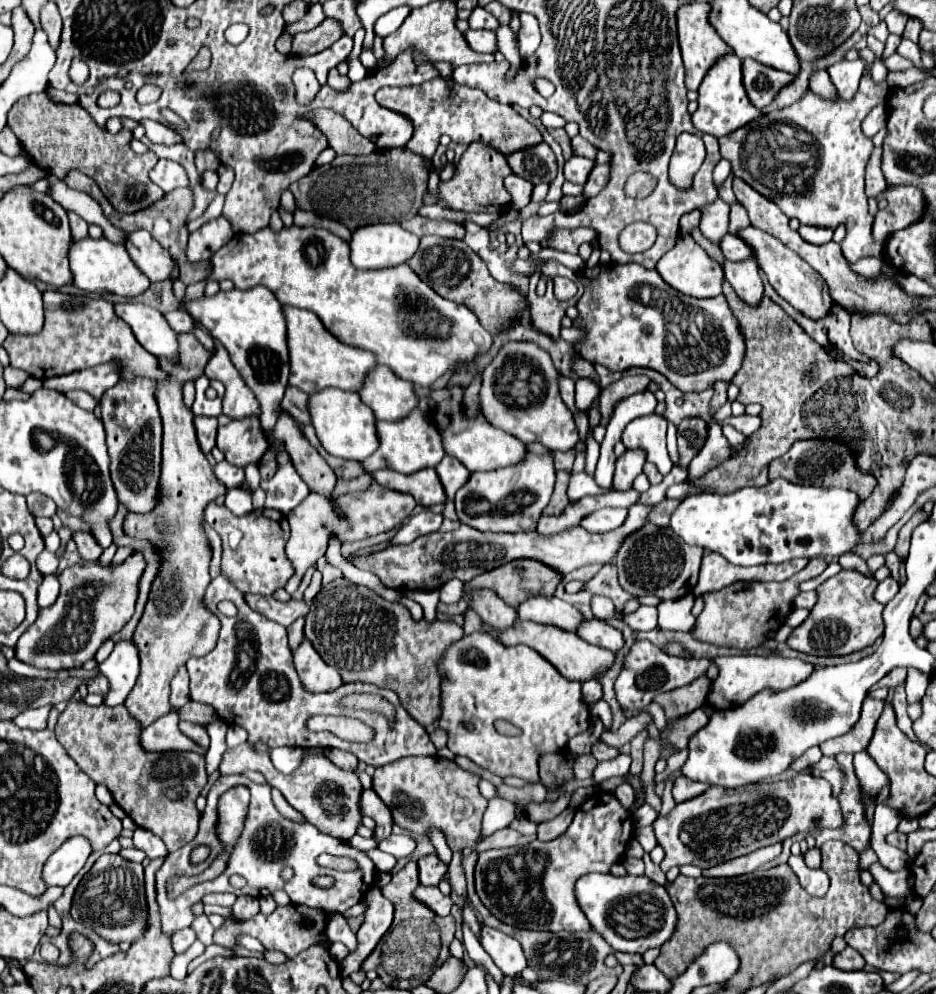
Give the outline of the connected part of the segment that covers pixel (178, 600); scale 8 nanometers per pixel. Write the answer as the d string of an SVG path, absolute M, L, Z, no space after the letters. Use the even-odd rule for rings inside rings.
M182 333L182 335L178 335L178 357L180 357L178 365L174 361L158 359L158 365L166 373L166 377L162 381L156 381L156 391L154 391L163 426L162 479L160 479L162 481L162 501L150 513L130 513L124 523L124 531L130 537L146 539L146 541L154 543L162 555L160 575L152 585L150 599L144 609L144 617L140 619L136 633L134 633L134 645L138 649L138 657L140 657L140 677L124 703L126 709L130 711L130 715L140 723L140 729L146 729L150 723L154 723L158 717L166 715L172 709L168 697L170 697L170 681L176 673L176 667L186 663L188 657L202 657L202 655L210 653L216 645L218 631L220 631L218 617L208 613L202 607L204 591L210 583L208 565L210 565L210 557L212 557L210 545L208 545L204 529L202 529L202 525L204 525L202 513L210 501L214 501L218 495L226 495L226 487L214 477L214 471L212 471L206 455L202 453L202 449L196 441L194 414L185 406L182 395L182 385L186 381L194 381L204 374L204 367L210 361L212 351L208 351L192 333Z

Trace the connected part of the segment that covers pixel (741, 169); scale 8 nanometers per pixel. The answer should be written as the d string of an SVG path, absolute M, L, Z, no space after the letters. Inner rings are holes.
M860 49L858 57L866 63L866 69L850 101L842 97L824 99L814 91L806 91L794 105L766 113L750 121L750 125L720 137L720 153L732 163L732 173L742 177L760 195L772 199L788 217L798 217L802 225L832 229L846 223L848 233L842 251L852 263L862 257L882 259L884 249L884 243L878 245L870 233L874 217L868 213L864 167L872 151L872 141L862 133L860 125L886 99L888 85L872 79L868 65L874 61L874 53L870 49ZM744 149L752 149L752 153L744 153Z

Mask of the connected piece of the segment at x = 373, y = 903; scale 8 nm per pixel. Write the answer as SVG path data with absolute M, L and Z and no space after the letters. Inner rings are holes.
M372 887L366 893L366 901L368 901L368 909L364 915L366 919L356 933L358 947L356 951L352 951L352 955L346 955L340 963L344 977L360 969L362 961L374 951L374 947L384 937L384 933L390 929L392 919L394 919L394 905L382 895L380 887Z

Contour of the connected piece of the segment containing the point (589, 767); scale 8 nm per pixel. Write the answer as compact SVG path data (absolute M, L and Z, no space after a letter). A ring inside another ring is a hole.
M582 755L582 757L576 757L574 761L574 775L578 779L587 779L592 776L594 767L598 764L597 759L594 759L594 755Z

